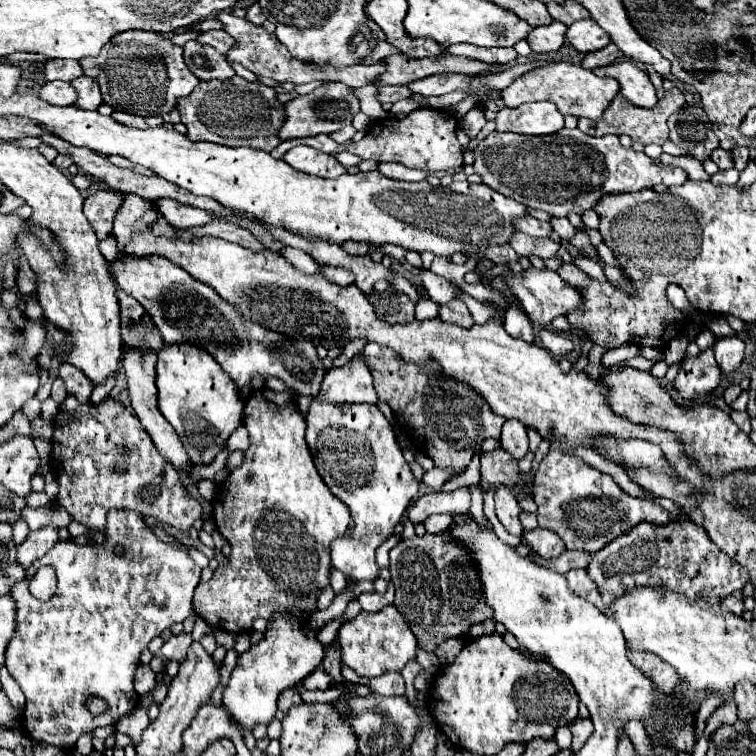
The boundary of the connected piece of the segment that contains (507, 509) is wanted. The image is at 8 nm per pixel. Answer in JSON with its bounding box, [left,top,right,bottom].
[494,486,522,536]

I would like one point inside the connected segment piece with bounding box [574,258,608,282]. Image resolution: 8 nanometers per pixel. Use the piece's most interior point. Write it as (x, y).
(591, 267)

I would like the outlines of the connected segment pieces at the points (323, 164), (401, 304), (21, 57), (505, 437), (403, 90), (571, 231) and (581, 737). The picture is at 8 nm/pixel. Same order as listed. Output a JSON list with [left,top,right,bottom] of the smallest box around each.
[[284,146,346,178],[368,282,414,324],[4,52,50,64],[500,420,528,458],[378,86,412,102],[550,218,576,242],[570,718,594,752]]

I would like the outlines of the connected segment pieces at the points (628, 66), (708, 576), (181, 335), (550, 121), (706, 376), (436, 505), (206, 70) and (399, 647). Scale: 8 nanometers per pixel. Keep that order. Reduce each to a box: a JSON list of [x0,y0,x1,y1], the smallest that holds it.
[[592,60,658,108],[586,522,748,606],[114,256,324,398],[496,102,564,134],[674,348,722,400],[408,488,470,524],[184,40,236,80],[338,604,418,678]]

